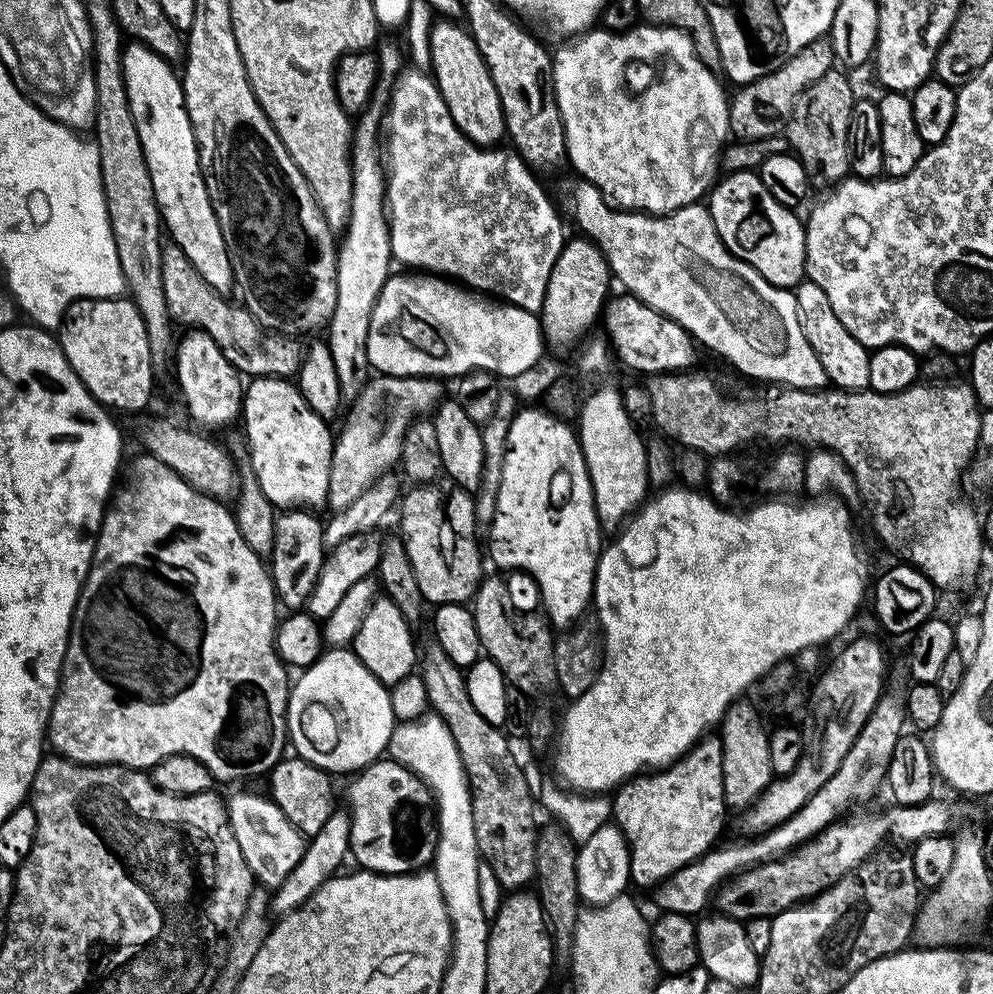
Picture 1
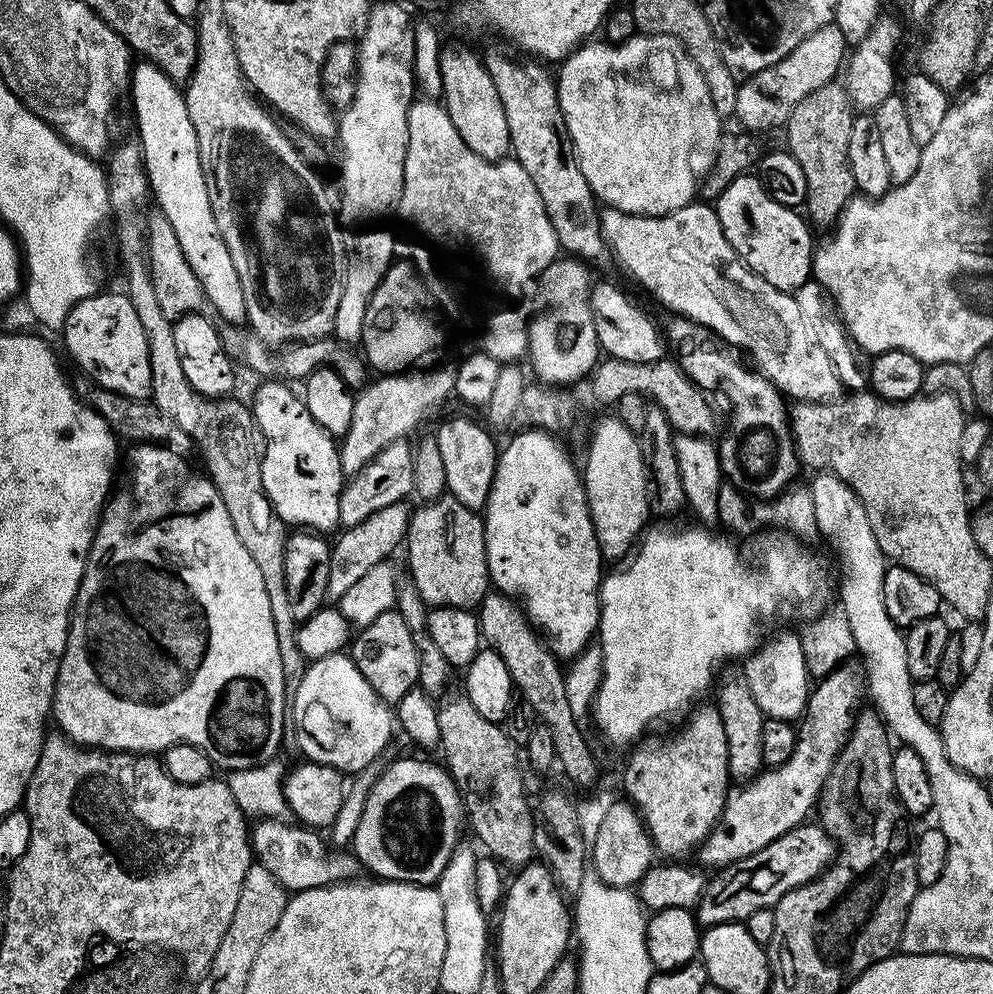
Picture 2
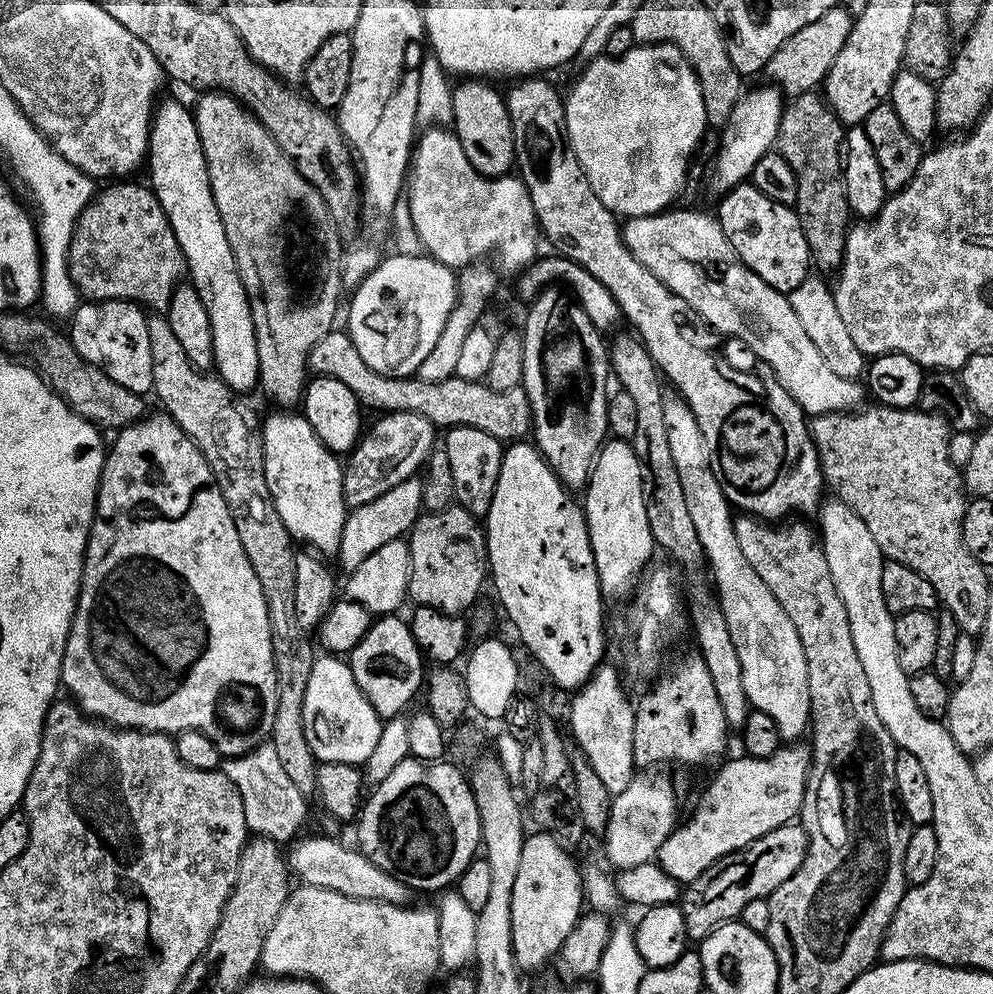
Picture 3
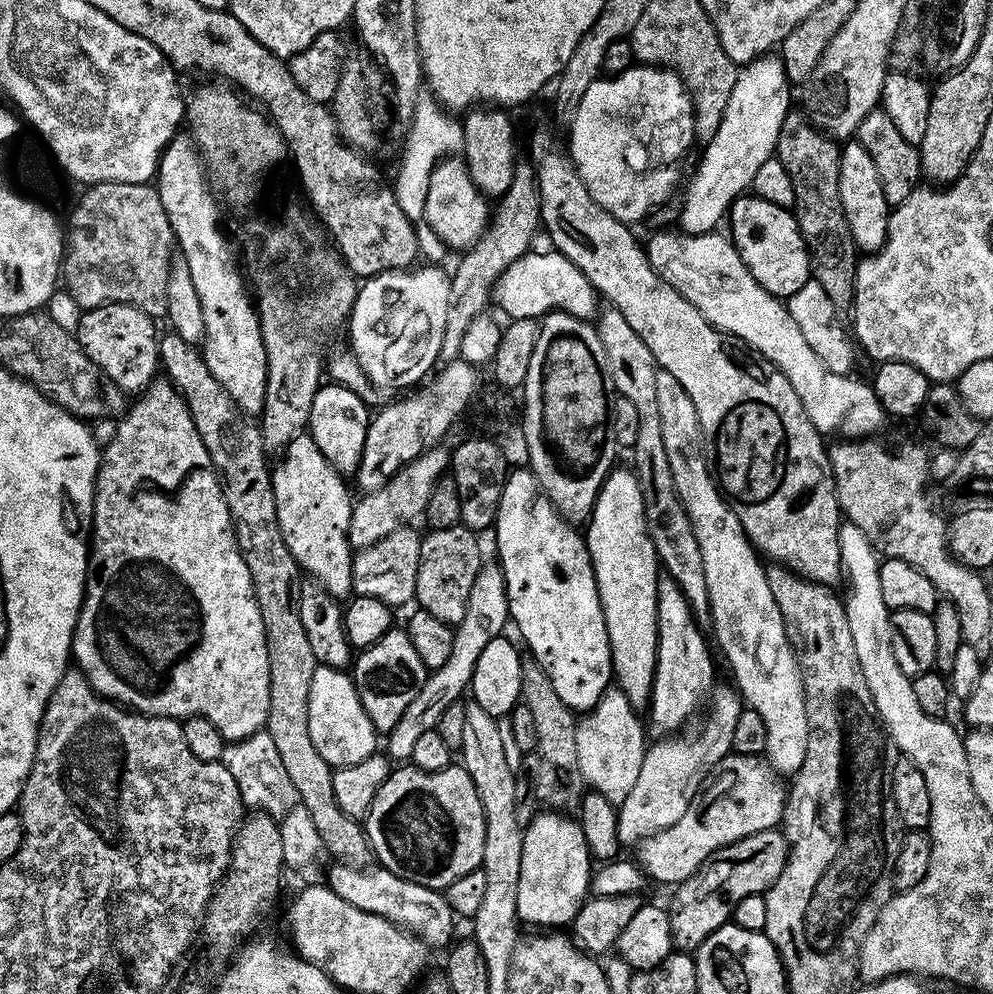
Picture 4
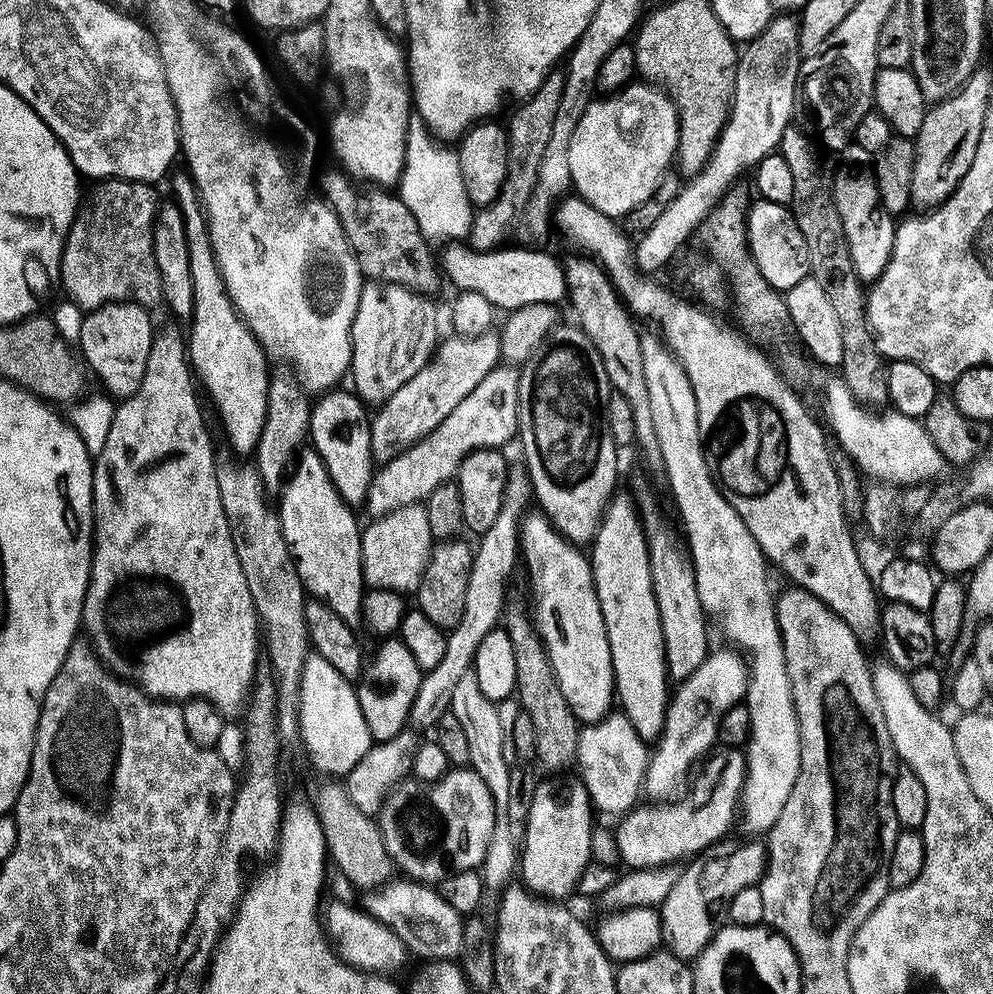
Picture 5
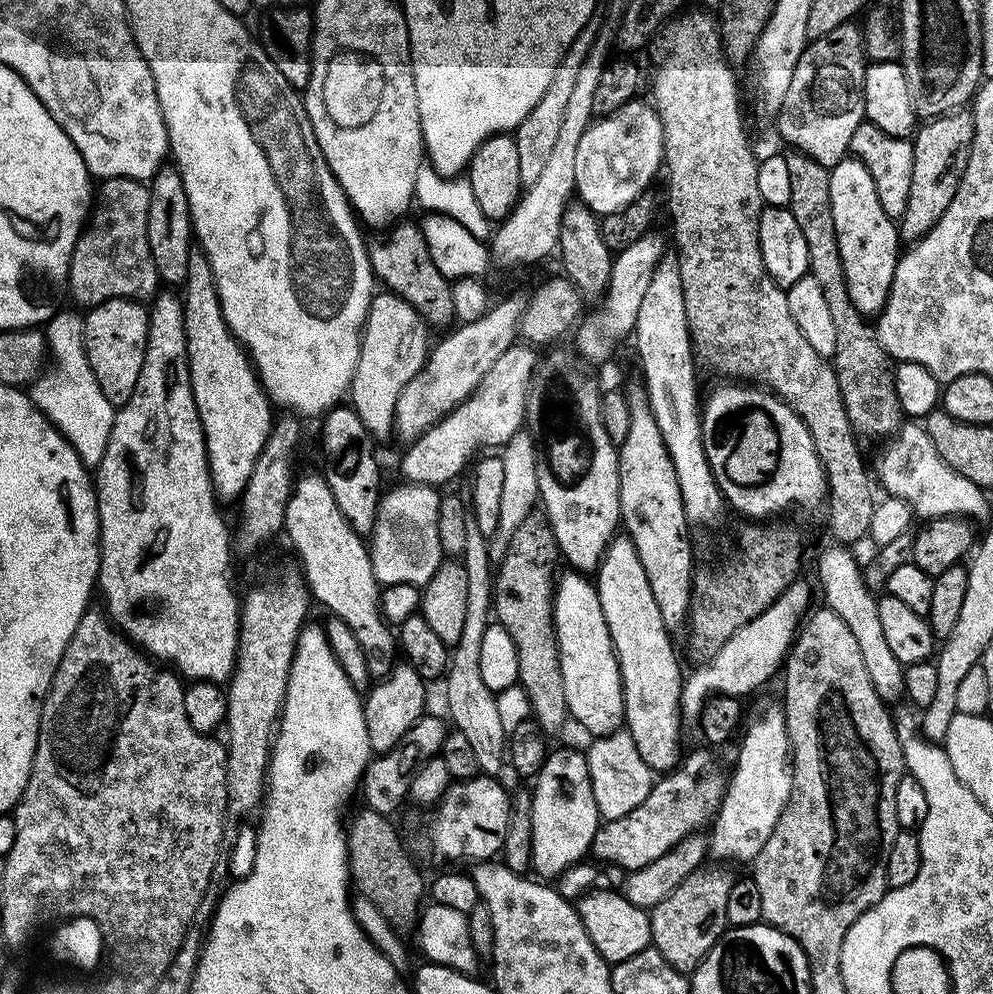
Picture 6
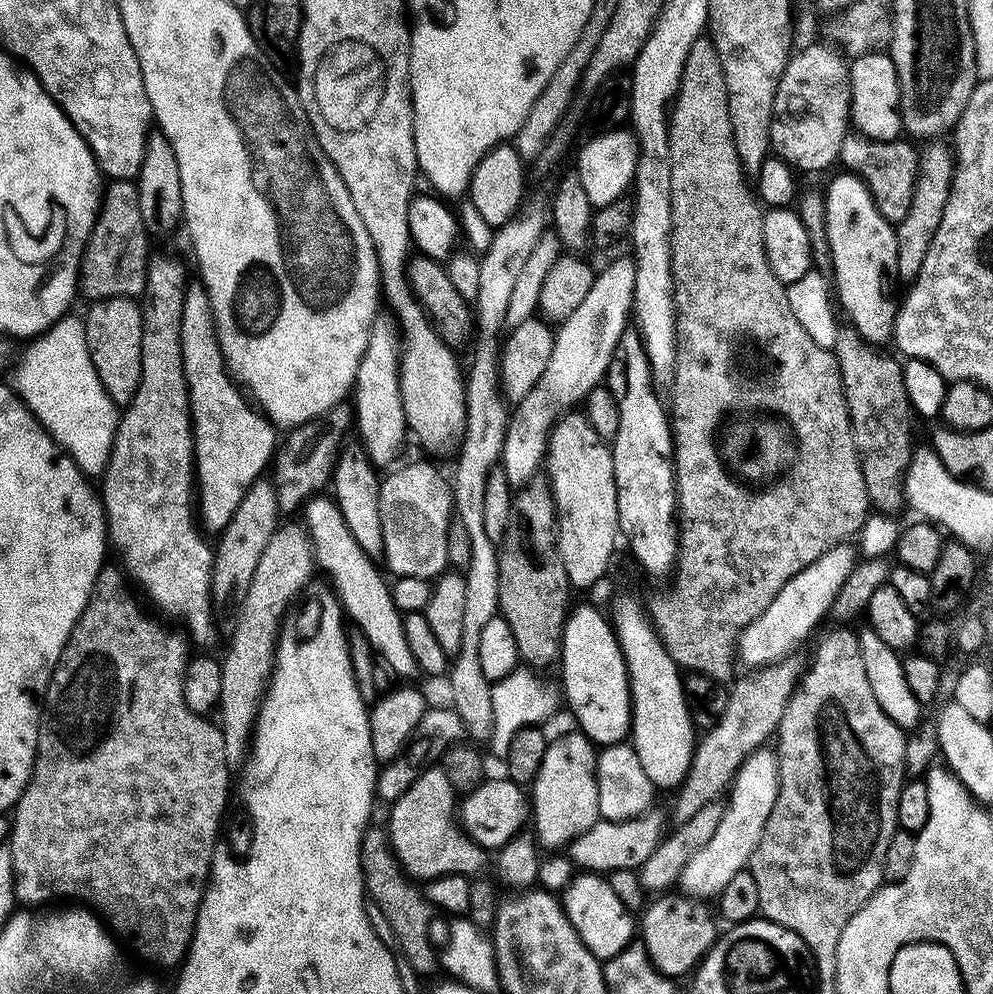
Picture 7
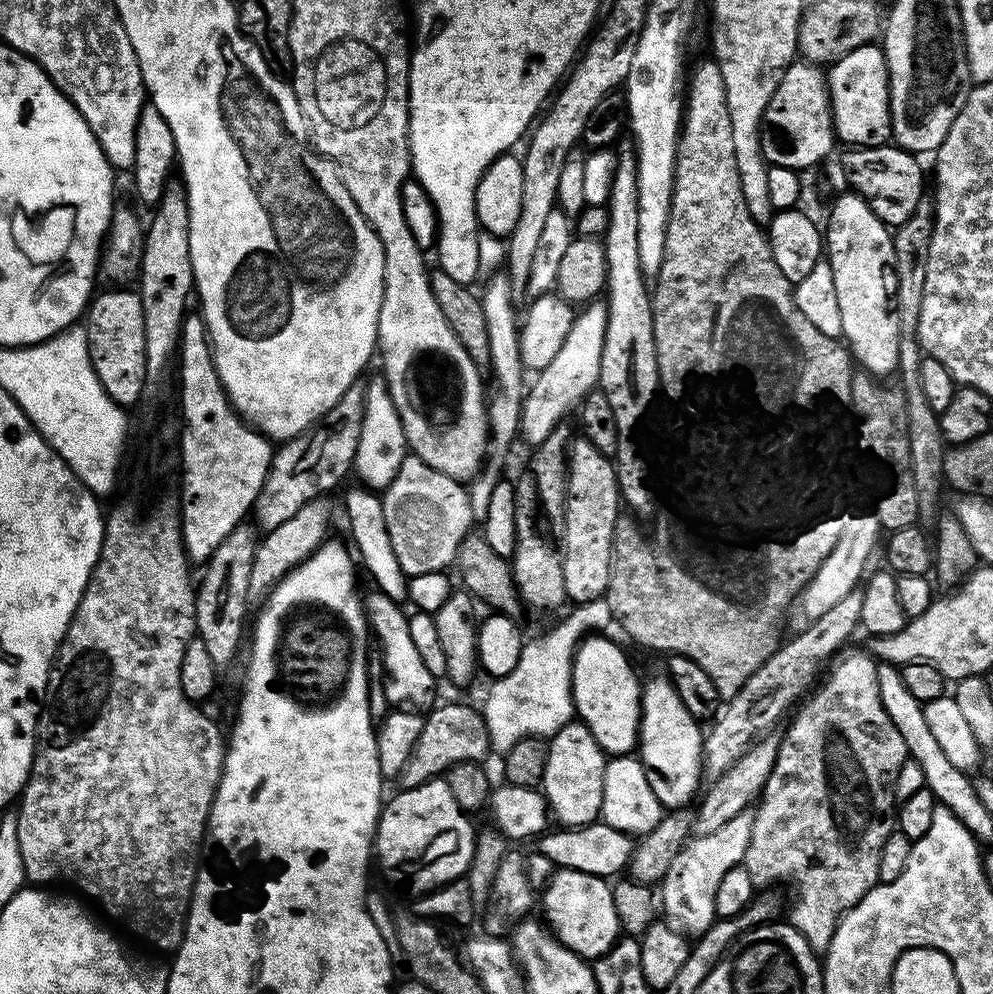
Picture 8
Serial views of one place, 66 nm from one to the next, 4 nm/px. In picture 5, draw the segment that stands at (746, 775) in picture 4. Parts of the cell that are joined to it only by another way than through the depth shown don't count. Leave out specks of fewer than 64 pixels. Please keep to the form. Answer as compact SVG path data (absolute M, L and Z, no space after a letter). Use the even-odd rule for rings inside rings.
M725 747L713 751L699 765L698 771L691 777L690 787L675 802L648 806L652 808L633 808L621 819L624 821L614 828L620 864L629 869L663 868L679 865L679 860L688 862L707 853L711 844L718 843L731 830L735 820L737 823L745 771L745 753Z

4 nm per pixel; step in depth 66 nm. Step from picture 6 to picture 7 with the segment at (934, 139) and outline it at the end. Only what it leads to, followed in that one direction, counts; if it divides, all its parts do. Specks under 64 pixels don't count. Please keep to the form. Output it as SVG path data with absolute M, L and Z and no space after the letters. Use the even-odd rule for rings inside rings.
M937 138L925 143L919 149L920 169L916 171L914 196L910 202L909 213L898 224L896 229L896 245L898 246L898 262L896 263L897 279L904 284L916 280L922 262L929 253L930 242L937 233L945 213L946 202L952 189L952 178L956 174L956 158L953 149L943 139Z

